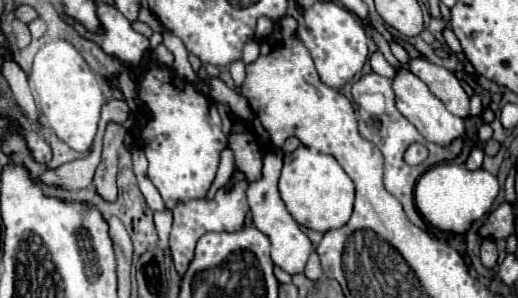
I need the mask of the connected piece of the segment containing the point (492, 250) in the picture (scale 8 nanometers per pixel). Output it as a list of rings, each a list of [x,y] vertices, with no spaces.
[[[484,239],[484,241],[482,241],[480,259],[482,259],[482,265],[484,265],[486,269],[494,269],[494,267],[496,267],[498,251],[496,251],[496,245],[494,245],[494,241],[492,241],[492,239]]]

